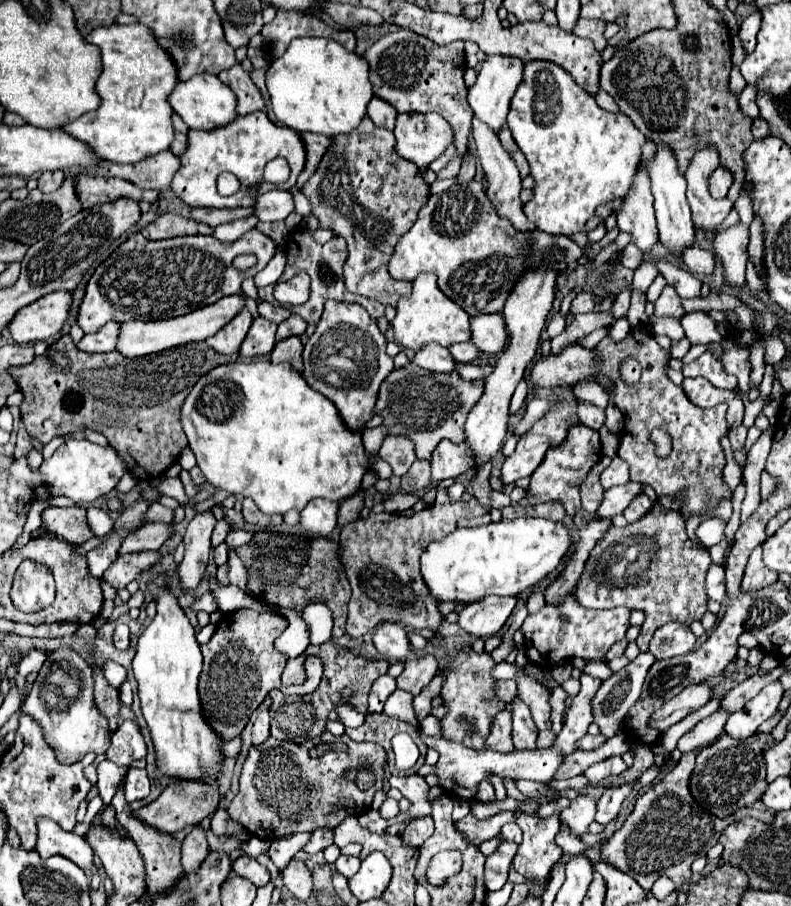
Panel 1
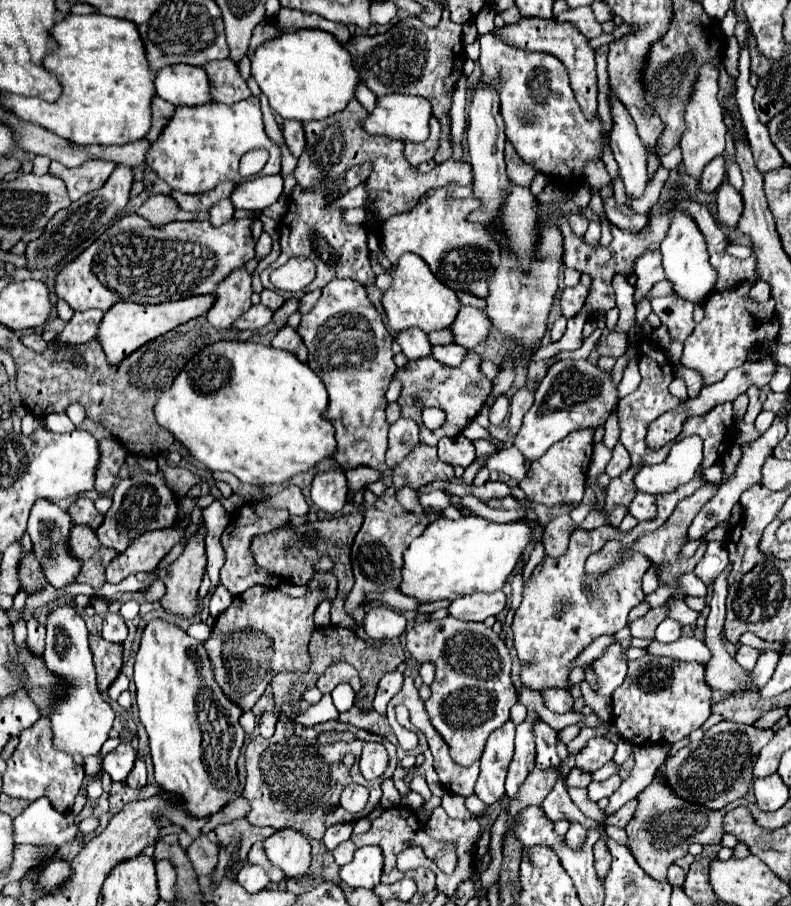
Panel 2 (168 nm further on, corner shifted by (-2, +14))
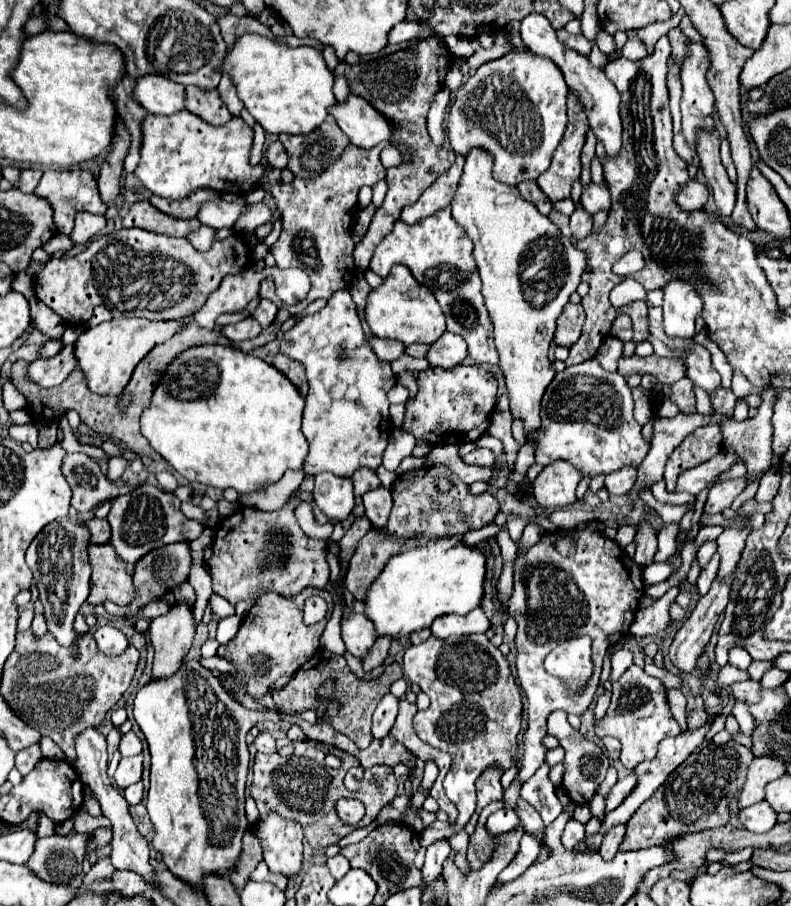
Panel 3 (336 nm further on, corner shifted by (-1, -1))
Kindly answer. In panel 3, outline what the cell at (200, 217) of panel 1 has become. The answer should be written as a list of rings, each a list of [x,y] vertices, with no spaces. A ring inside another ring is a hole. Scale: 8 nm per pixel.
[[[198,189],[198,191],[194,191],[194,193],[190,193],[188,197],[178,199],[178,201],[152,195],[152,197],[150,197],[150,203],[152,203],[156,209],[164,211],[166,215],[174,215],[174,217],[178,217],[178,219],[192,219],[192,217],[196,217],[200,203],[204,203],[206,199],[218,199],[218,197],[220,197],[220,195],[216,195],[216,193],[210,191],[210,189]]]

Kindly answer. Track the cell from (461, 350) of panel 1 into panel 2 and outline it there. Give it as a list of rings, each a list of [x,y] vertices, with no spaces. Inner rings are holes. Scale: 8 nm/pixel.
[[[451,330],[431,332],[429,338],[431,338],[431,344],[435,344],[435,346],[445,346],[445,344],[453,344],[453,342],[455,342],[455,336],[453,336]]]

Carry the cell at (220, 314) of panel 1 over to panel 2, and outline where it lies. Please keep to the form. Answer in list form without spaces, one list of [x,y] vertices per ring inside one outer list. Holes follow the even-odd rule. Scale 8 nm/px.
[[[215,294],[191,296],[187,300],[155,304],[155,306],[135,304],[135,302],[119,302],[105,312],[103,324],[99,326],[99,332],[97,332],[97,338],[101,340],[101,346],[107,354],[109,364],[117,364],[119,360],[123,360],[123,356],[135,352],[137,348],[141,348],[149,340],[155,340],[155,338],[167,334],[169,330],[175,330],[177,326],[181,326],[181,324],[185,324],[193,318],[205,316],[211,310],[213,304],[215,304]]]

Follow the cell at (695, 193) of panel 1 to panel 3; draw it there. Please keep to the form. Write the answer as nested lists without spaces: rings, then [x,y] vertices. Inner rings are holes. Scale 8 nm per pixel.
[[[688,41],[688,51],[682,61],[682,131],[690,147],[694,147],[698,127],[714,127],[714,93],[706,83],[708,71],[706,47],[702,43]]]

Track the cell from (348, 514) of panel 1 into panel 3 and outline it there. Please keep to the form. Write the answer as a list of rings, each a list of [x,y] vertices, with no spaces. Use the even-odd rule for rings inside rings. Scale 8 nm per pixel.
[[[360,467],[354,475],[354,495],[364,495],[376,487],[380,487],[380,479],[376,475],[374,469],[368,469],[368,467]]]

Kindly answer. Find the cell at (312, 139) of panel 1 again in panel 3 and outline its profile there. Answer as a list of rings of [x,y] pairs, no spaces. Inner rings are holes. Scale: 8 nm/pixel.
[[[278,141],[270,143],[270,147],[266,151],[266,165],[272,169],[284,169],[286,163],[288,163],[288,155],[286,155],[282,143],[278,143]]]

